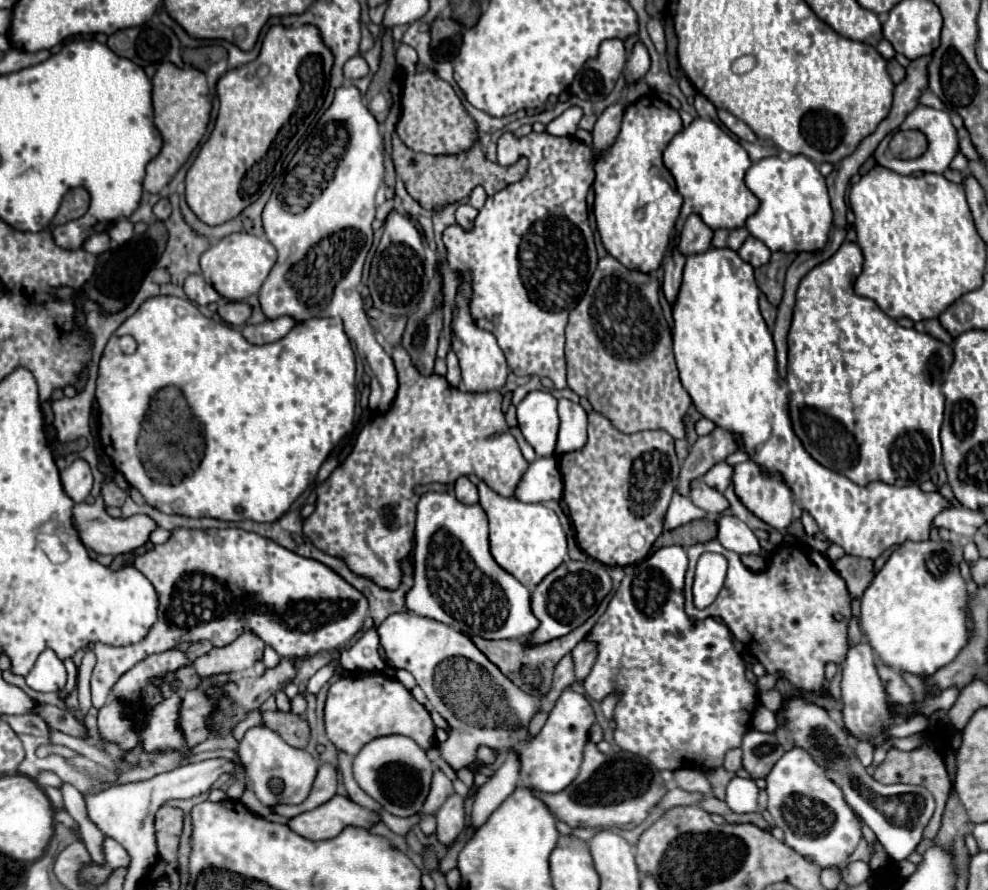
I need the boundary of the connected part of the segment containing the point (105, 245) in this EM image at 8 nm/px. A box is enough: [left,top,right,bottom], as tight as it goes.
[83,233,111,255]

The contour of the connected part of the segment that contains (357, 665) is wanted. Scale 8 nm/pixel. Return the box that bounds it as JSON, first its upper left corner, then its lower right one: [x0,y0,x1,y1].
[341,627,385,671]

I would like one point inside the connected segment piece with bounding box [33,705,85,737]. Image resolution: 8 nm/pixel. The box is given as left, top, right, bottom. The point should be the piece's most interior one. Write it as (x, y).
(58, 719)

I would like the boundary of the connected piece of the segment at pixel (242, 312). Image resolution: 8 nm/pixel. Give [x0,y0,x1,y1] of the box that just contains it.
[217,303,251,327]

